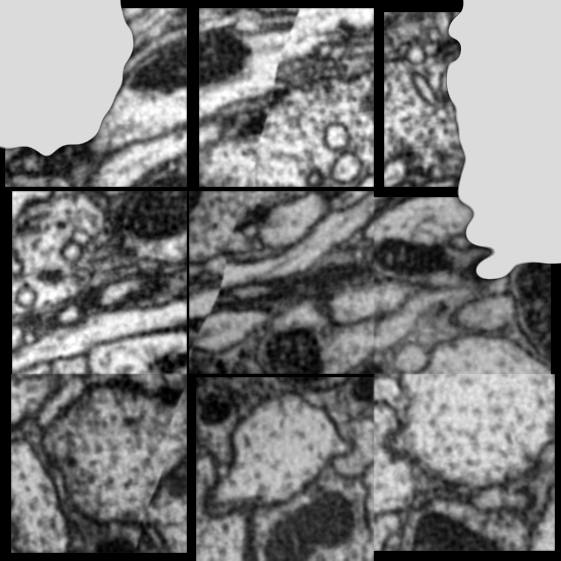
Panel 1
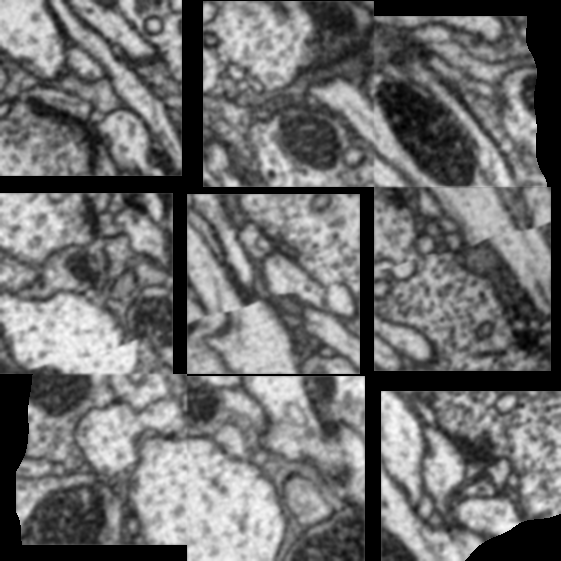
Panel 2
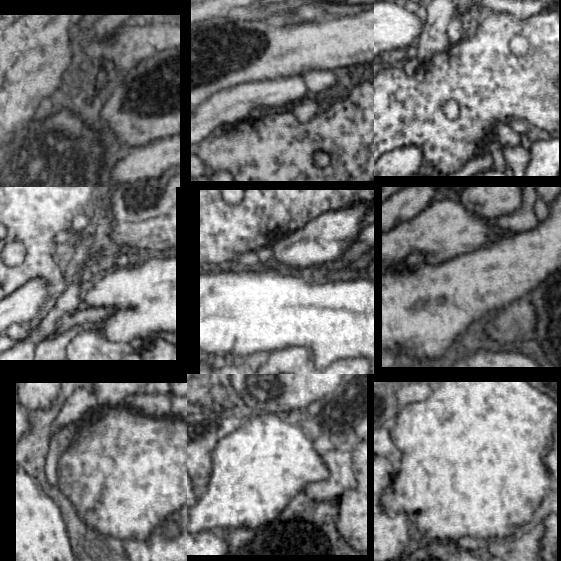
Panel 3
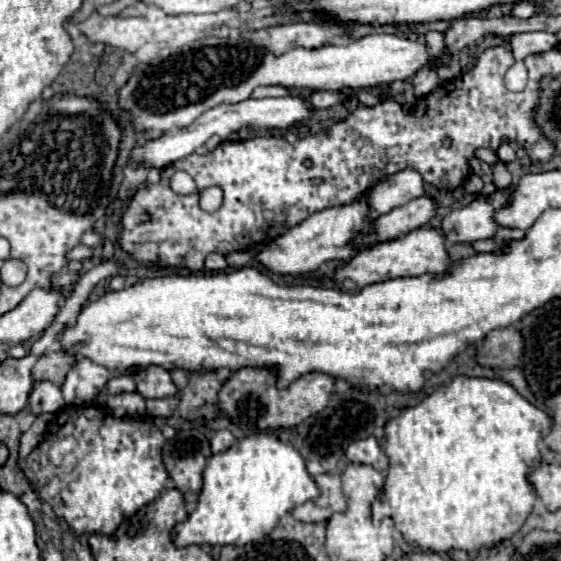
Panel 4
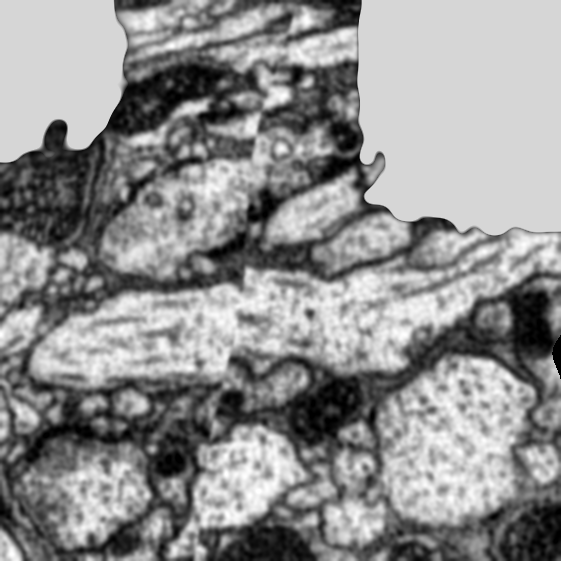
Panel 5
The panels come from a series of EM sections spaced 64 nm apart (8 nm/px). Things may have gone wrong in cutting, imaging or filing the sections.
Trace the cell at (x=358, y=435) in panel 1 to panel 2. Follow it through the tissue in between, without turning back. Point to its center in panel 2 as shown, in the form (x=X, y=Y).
(x=155, y=385)

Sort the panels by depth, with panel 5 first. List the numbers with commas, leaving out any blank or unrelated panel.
5, 4, 3, 2, 1

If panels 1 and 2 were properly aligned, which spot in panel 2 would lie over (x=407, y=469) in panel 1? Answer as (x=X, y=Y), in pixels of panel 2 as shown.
(x=129, y=458)

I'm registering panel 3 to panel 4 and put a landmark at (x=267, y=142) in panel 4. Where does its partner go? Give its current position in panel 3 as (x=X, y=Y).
(x=277, y=123)

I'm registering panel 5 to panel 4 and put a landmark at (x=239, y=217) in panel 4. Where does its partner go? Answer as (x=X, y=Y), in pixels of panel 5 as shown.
(x=211, y=232)

